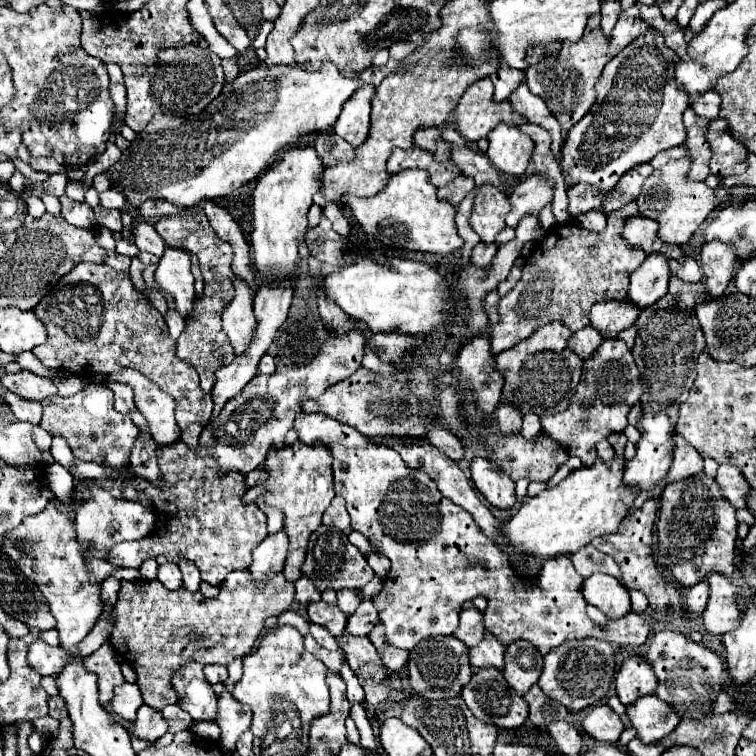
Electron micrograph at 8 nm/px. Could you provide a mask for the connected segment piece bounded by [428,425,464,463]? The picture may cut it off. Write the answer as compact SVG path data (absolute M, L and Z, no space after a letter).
M434 425L434 429L430 431L430 443L434 447L438 447L444 455L448 455L454 463L460 463L464 459L464 447L462 443L442 425Z

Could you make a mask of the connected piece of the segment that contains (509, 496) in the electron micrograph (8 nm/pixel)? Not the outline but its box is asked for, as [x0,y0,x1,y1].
[470,457,516,509]

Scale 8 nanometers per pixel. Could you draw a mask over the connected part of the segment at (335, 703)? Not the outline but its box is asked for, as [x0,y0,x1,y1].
[310,671,350,755]

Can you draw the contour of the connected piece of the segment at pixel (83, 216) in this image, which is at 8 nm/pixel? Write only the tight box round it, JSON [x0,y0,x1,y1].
[60,195,96,229]

